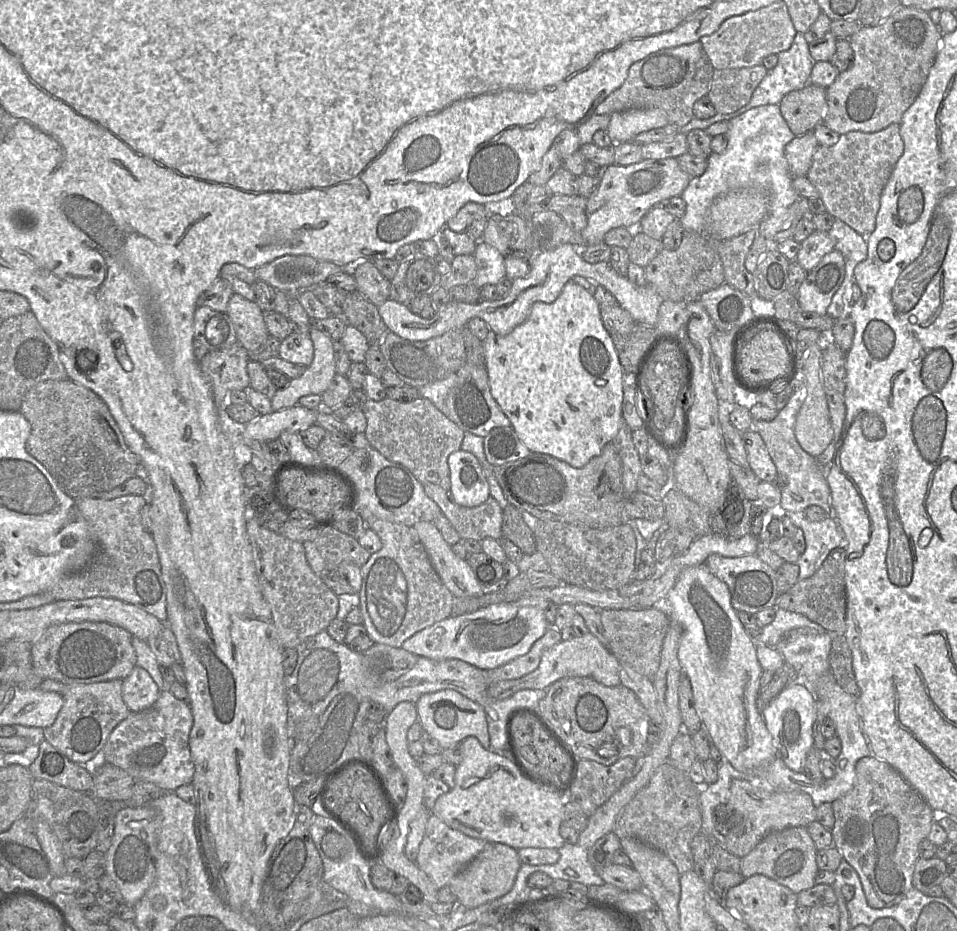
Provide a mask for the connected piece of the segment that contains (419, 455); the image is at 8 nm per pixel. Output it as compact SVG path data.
M422 397L410 402L390 398L368 400L362 408L367 426L364 434L370 446L387 460L406 467L421 484L432 483L449 491L448 457L460 450L464 431L449 420L435 405Z

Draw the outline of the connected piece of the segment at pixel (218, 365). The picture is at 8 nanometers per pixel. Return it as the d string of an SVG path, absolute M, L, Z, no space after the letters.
M238 341L228 349L208 352L199 361L201 371L212 385L214 403L220 417L225 417L229 406L228 394L250 387L249 362L249 353Z

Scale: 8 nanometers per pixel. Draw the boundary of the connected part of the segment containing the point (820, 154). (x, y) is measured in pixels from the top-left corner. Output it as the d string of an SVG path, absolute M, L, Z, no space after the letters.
M897 124L873 133L849 132L840 135L834 145L818 145L806 177L817 189L829 214L860 235L869 236L875 229L881 193L903 150L904 143Z

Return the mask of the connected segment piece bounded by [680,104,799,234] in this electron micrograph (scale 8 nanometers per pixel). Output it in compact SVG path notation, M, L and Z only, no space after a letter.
M778 104L752 108L729 121L725 134L728 146L724 153L712 153L707 158L707 168L698 177L691 178L680 195L686 203L686 210L680 223L684 231L705 234L709 223L709 209L714 200L737 188L769 188L771 205L769 215L780 216L797 199L792 186L793 177L789 173L785 157L785 146L796 135L790 130L781 114Z

